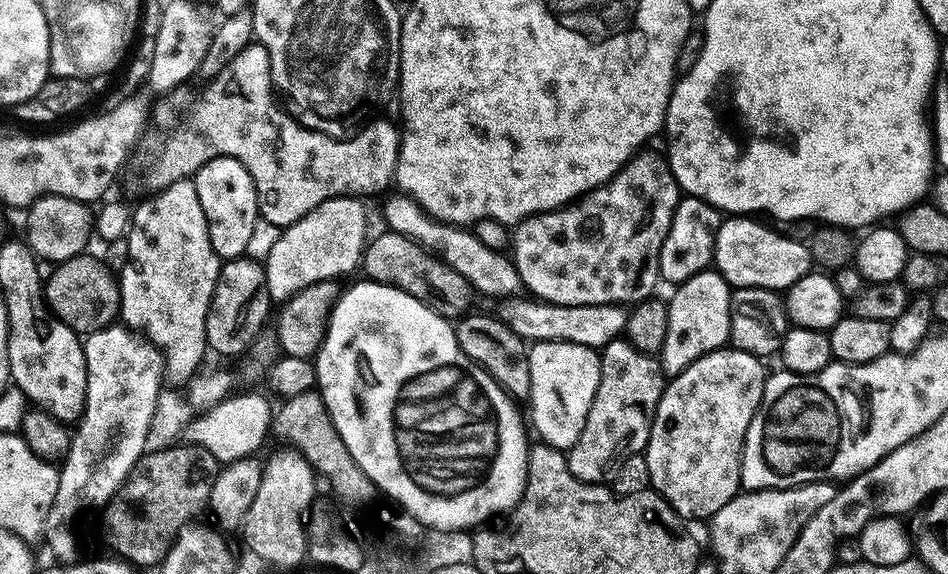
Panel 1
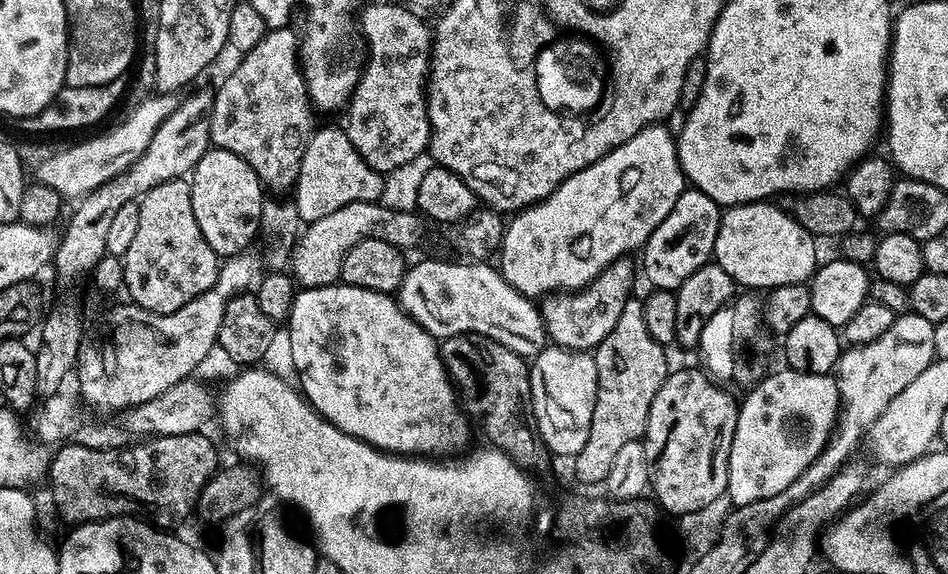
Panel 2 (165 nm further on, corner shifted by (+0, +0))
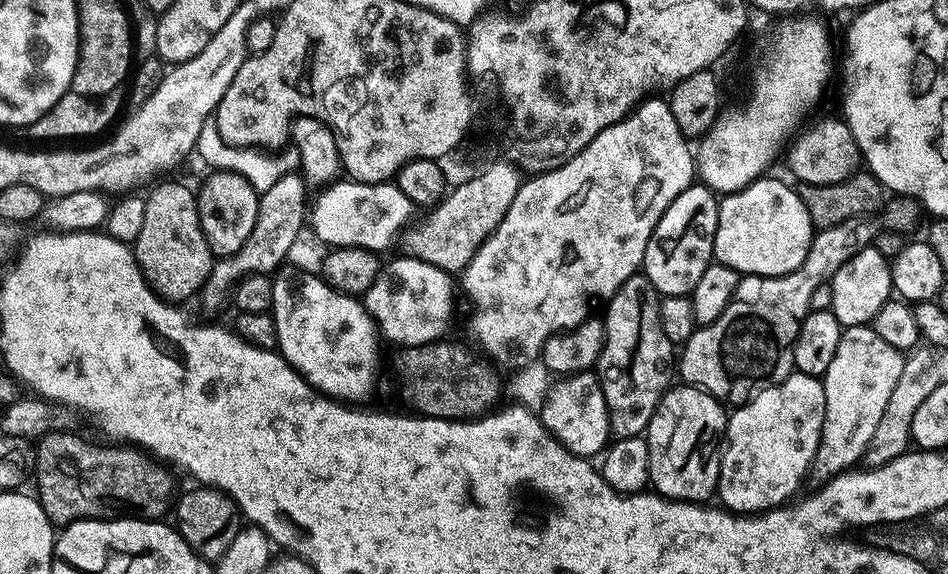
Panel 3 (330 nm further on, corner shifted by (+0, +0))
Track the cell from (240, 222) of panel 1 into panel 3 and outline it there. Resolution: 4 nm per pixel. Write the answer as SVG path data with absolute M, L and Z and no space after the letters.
M216 170L211 175L212 177L198 188L196 205L200 225L213 257L233 256L235 252L242 250L246 238L250 238L250 230L254 230L254 218L258 218L260 198L254 186L250 186L250 182L246 182L246 178L238 174Z

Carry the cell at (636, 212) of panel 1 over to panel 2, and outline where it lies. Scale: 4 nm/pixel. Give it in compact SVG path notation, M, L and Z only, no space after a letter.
M621 258L602 274L598 274L579 290L568 290L563 294L552 294L539 305L540 314L544 317L544 328L548 331L548 339L555 347L568 348L571 352L586 352L594 350L614 330L618 318L622 315L622 306L633 295L632 279L635 278L638 268Z

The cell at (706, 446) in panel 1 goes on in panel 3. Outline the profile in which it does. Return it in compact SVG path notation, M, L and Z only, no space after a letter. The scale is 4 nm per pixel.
M691 386L669 387L648 423L646 439L650 450L651 487L669 500L708 502L716 492L720 477L722 437L728 427L725 405Z

